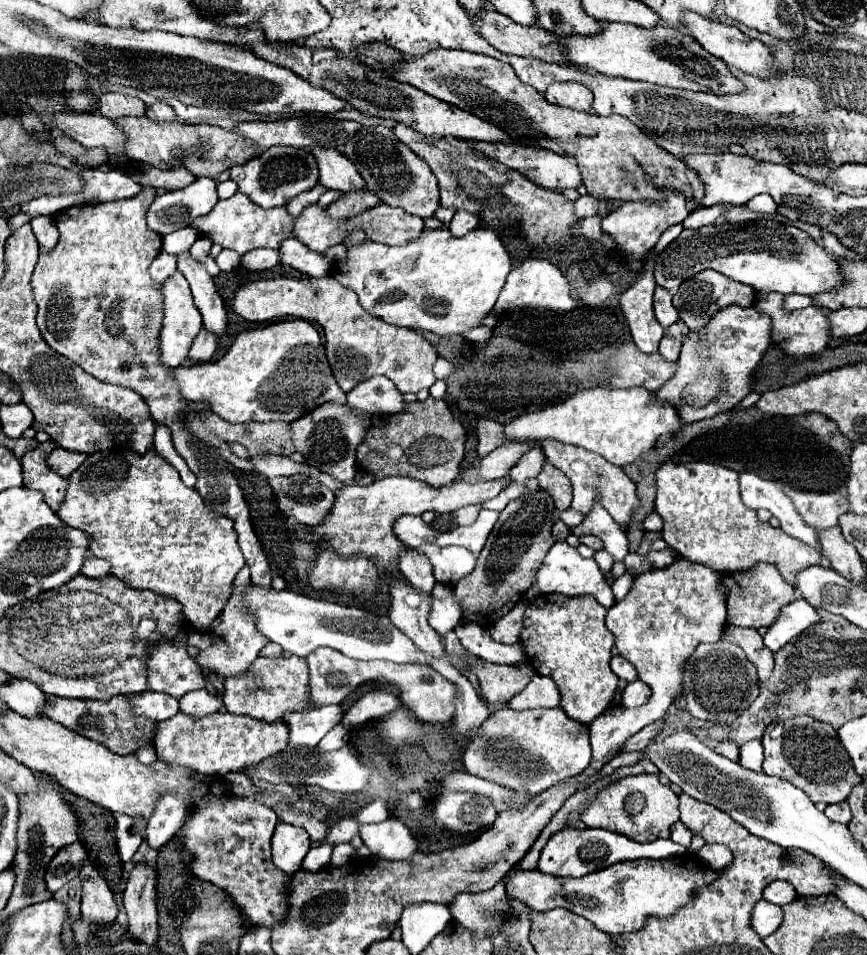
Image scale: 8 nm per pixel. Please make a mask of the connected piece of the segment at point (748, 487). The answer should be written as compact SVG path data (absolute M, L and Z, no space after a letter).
M740 473L740 491L744 505L750 509L768 509L780 521L784 533L820 549L818 531L802 519L792 499L778 487L778 483L762 479L756 473Z

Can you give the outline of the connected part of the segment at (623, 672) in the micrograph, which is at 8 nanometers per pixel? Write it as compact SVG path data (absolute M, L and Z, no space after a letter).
M622 655L612 657L610 667L612 667L612 671L614 671L620 679L624 679L624 681L636 681L636 679L638 679L634 665L632 665L630 661L626 661Z

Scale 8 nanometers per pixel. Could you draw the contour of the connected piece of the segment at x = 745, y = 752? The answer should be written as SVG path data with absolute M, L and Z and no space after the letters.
M750 741L740 747L740 765L752 771L762 771L762 761L764 761L764 751L760 741Z

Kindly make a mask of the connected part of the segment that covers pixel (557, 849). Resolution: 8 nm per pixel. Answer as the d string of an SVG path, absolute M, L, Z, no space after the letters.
M564 829L550 837L546 847L542 849L538 871L554 875L554 877L584 877L598 869L606 869L618 861L632 861L632 859L668 859L674 855L686 853L686 847L672 843L670 839L652 841L652 843L636 843L620 833L612 833L606 829Z

